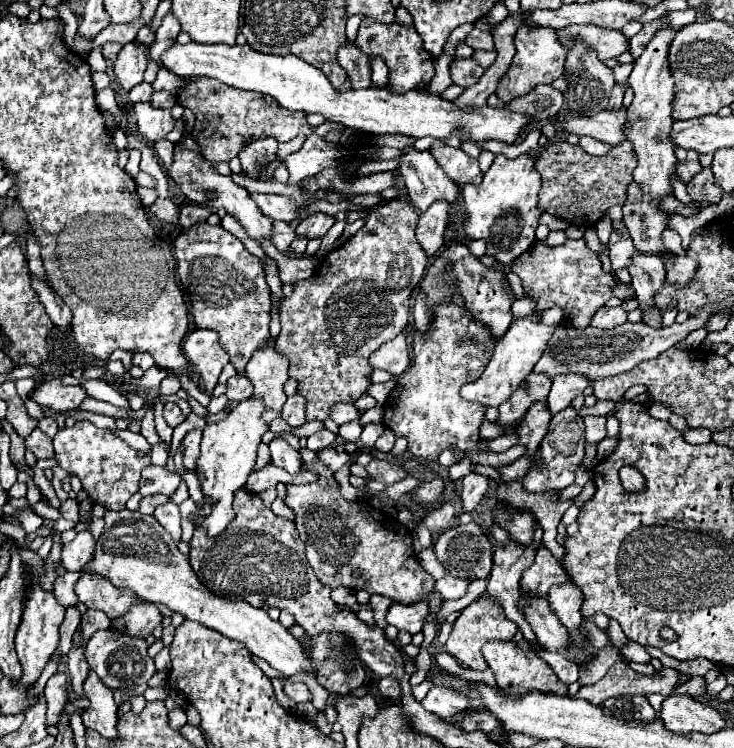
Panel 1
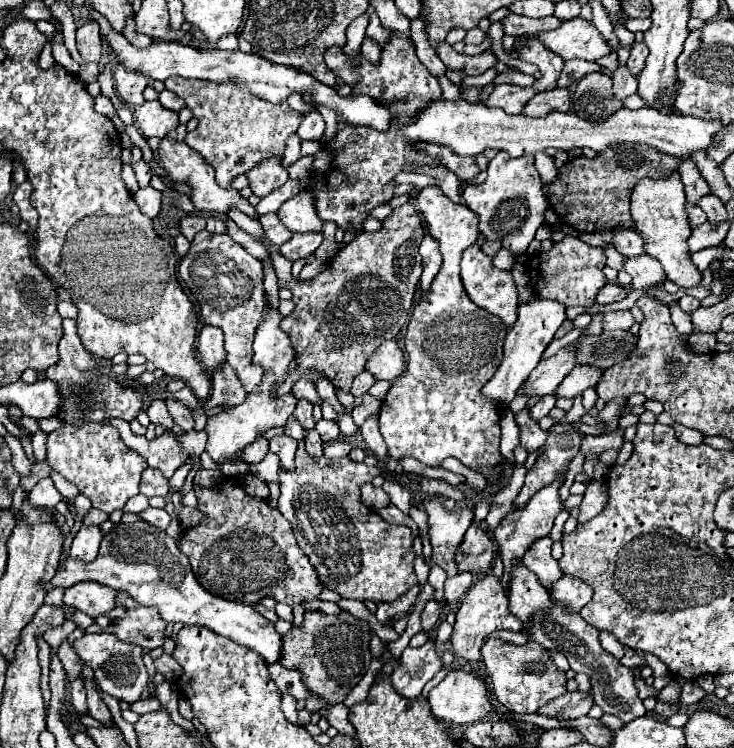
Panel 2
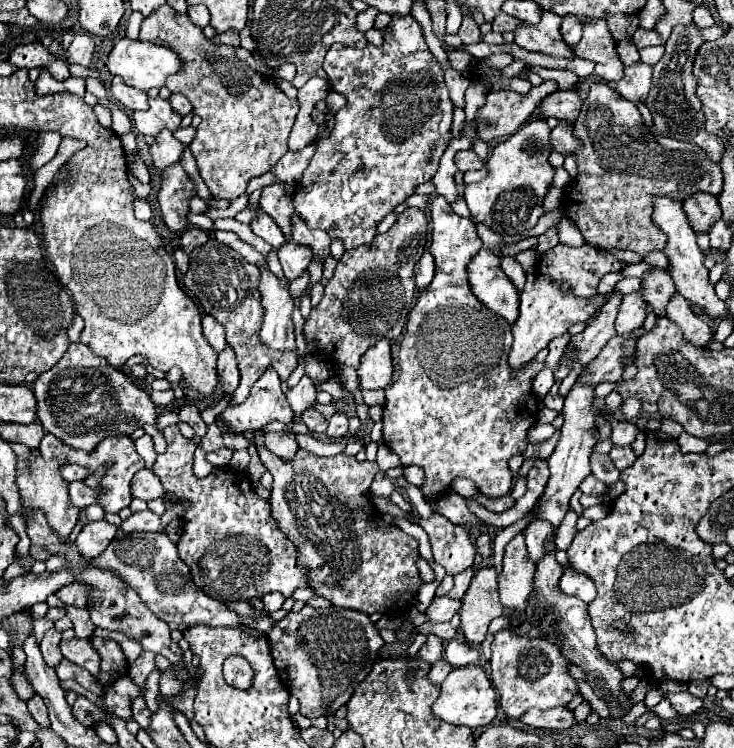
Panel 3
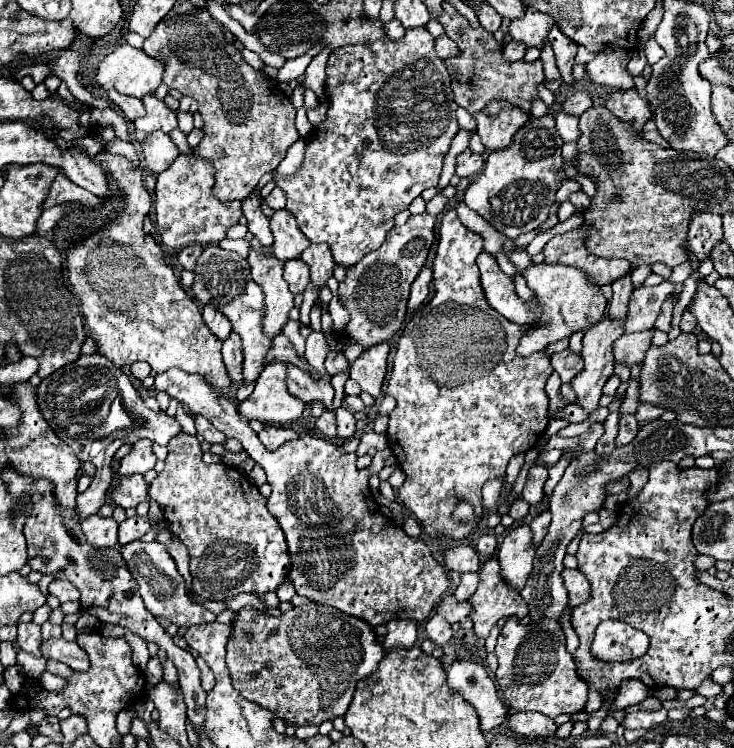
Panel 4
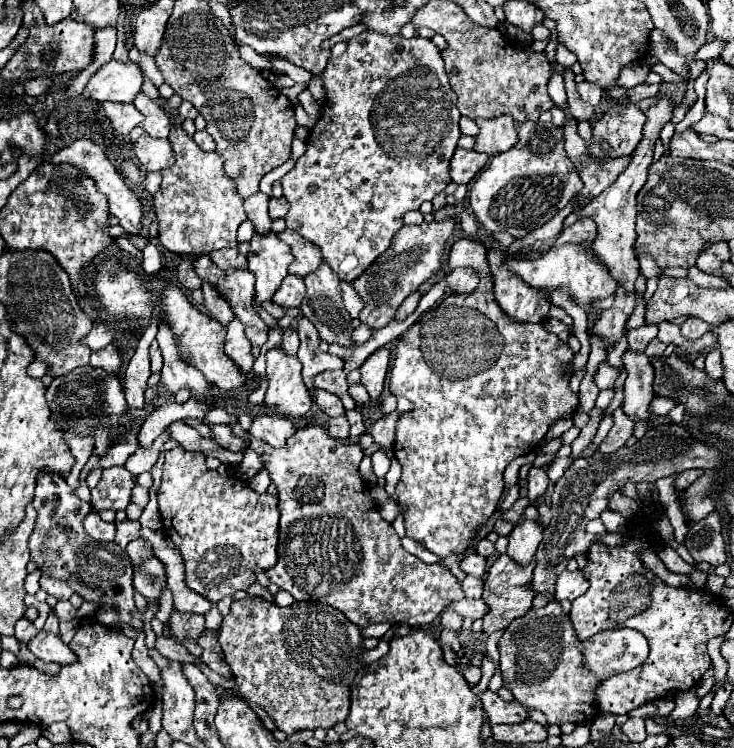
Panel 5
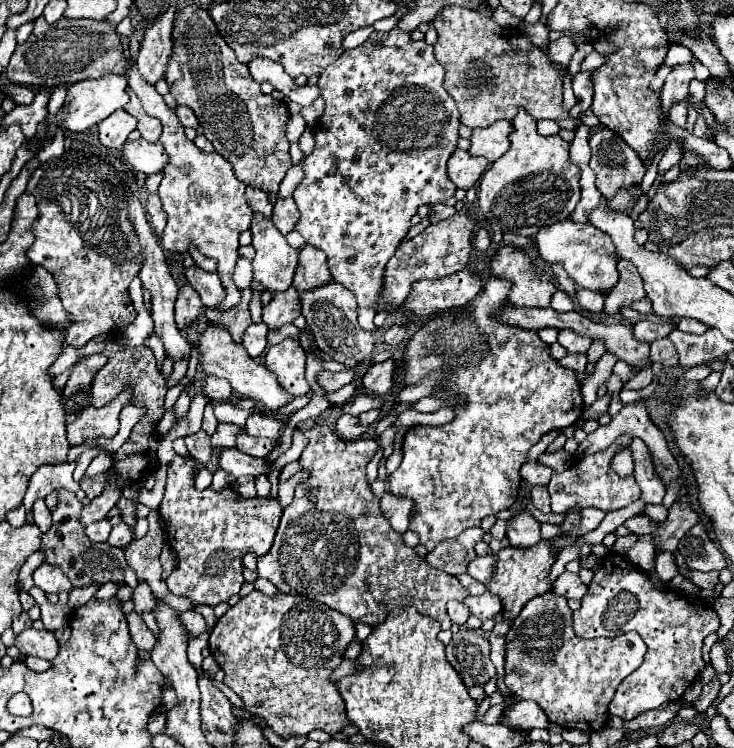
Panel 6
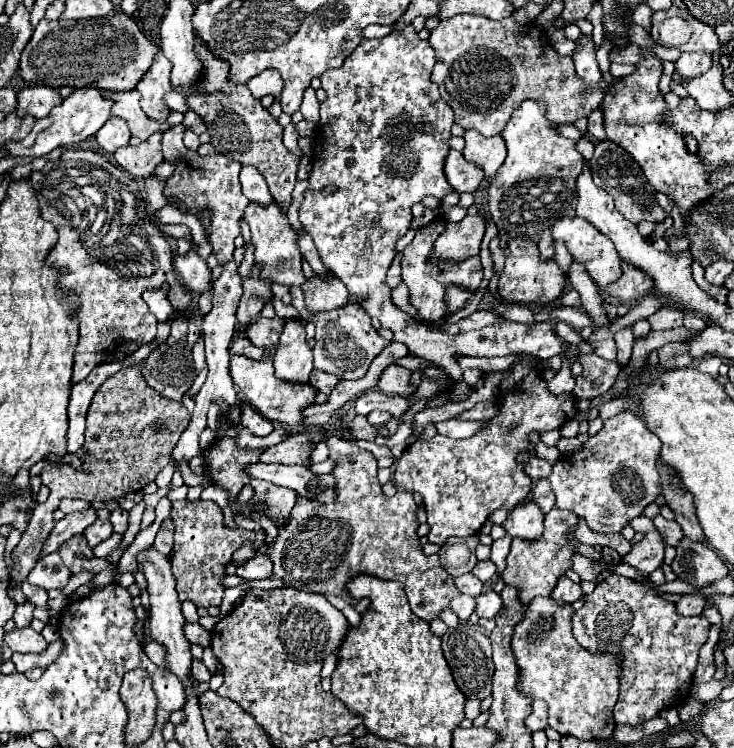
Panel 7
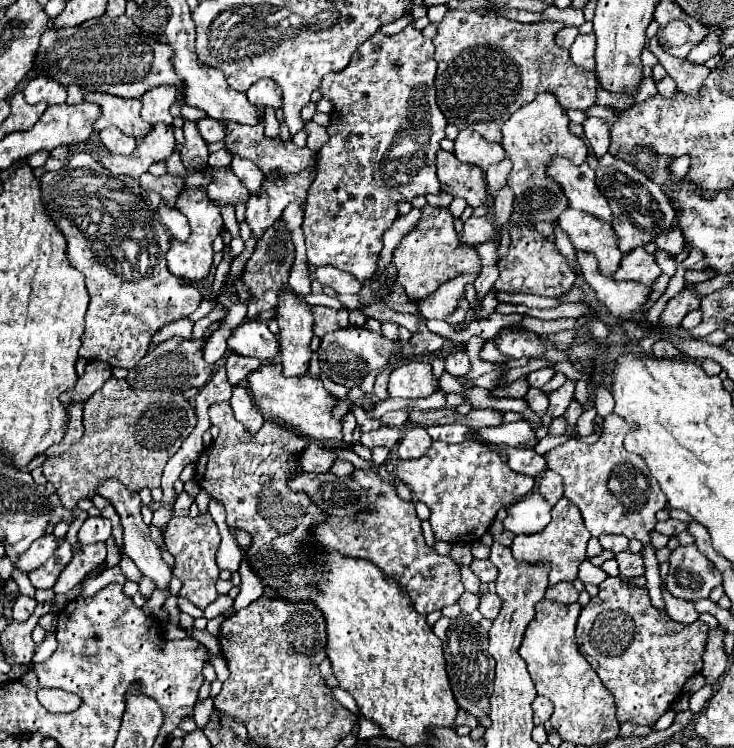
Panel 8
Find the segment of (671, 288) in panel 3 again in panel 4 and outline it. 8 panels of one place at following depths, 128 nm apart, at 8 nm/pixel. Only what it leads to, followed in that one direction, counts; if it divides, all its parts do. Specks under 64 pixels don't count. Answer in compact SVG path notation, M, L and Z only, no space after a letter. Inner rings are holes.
M668 298L666 300L666 304L662 306L662 312L660 312L660 316L658 316L658 320L656 320L656 330L662 330L662 332L670 332L670 328L672 328L672 308L674 308L674 304L676 304L676 300L674 298Z

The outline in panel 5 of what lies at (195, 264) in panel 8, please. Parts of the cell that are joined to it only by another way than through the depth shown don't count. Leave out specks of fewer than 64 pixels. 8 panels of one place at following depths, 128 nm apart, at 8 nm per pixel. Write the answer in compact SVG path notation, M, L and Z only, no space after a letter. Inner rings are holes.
M202 286L204 298L206 298L206 310L208 314L218 320L222 326L228 326L228 322L234 318L234 312L230 310L230 304L226 304L226 298L222 298L222 294L218 294L218 290L214 290L214 286Z

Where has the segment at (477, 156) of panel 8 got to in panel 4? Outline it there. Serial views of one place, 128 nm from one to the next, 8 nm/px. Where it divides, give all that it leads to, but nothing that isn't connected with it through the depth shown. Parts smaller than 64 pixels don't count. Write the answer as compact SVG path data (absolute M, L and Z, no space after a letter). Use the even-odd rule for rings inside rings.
M496 102L496 116L490 116L488 112L474 114L478 122L476 134L480 136L486 150L502 150L512 144L512 138L520 126L529 121L529 117L518 107L506 106Z

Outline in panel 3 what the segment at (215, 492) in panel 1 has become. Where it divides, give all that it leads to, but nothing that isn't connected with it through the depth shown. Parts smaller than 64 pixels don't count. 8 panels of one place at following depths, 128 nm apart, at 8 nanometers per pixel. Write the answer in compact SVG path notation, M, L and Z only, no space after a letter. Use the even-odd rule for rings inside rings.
M269 366L252 386L250 396L242 404L226 408L220 418L230 424L230 434L240 434L244 430L260 430L272 420L290 424L294 412L282 392L278 373ZM222 448L222 450L218 450L218 452L208 452L206 458L214 467L225 467L232 458L232 450Z

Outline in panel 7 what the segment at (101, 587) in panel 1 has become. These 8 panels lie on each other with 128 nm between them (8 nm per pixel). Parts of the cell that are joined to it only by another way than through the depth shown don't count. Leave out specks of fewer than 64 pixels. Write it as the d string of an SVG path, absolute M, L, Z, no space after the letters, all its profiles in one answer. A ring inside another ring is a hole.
M58 552L38 560L34 570L28 574L28 582L44 590L52 590L52 588L62 590L68 584L68 580L70 580L70 570L66 570Z

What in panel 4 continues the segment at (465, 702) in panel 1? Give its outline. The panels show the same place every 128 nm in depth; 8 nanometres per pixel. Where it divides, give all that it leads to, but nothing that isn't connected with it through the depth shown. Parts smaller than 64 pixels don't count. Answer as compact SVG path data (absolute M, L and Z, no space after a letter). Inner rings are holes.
M454 660L448 668L448 686L458 690L458 694L468 700L478 716L482 732L488 732L504 722L508 716L506 704L498 698L498 690L494 680L486 674L480 664L468 660Z

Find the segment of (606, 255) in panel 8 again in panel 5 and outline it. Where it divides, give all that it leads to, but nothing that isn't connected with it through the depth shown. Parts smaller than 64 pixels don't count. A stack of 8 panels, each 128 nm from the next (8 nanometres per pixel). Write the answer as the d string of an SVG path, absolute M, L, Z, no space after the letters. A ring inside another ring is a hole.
M570 242L562 246L550 248L546 254L542 254L538 260L508 260L508 268L516 272L524 282L530 286L536 286L540 290L552 292L556 288L562 288L570 292L580 306L584 306L586 312L594 312L592 304L596 300L608 298L616 292L616 280L612 278L608 266L594 254L592 246Z

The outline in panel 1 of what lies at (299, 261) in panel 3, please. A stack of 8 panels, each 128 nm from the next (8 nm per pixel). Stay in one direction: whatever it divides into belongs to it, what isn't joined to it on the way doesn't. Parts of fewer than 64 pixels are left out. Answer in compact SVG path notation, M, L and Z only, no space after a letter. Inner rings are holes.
M314 212L314 214L308 214L296 228L296 236L300 238L324 238L326 232L330 230L330 226L334 224L334 218L332 216L326 216L322 212Z

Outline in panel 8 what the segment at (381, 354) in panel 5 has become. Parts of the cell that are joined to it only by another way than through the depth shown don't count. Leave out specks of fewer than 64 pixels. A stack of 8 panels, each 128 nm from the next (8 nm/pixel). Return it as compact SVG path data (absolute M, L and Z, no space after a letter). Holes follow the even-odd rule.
M404 362L392 370L388 380L388 392L396 398L426 398L438 390L438 380L432 374L432 364L428 362Z

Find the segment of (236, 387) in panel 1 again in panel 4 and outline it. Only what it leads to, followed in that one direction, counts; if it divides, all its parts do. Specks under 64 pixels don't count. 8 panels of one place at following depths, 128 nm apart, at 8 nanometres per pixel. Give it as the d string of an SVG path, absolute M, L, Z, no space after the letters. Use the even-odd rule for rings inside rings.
M230 332L230 336L224 340L222 358L232 382L242 382L242 340L238 334Z

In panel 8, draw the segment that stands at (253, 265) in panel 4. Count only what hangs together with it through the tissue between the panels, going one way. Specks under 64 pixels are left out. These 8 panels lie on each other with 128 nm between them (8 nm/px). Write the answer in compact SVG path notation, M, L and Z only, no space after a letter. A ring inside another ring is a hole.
M316 166L302 170L302 174L290 174L290 178L264 178L260 194L250 194L246 202L246 222L256 238L282 218L282 212L290 202L306 196L308 186L314 182L314 174Z

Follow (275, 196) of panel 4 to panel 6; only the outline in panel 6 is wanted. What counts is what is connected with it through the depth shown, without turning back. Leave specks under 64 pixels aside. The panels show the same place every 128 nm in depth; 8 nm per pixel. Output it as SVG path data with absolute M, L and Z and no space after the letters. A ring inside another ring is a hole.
M196 4L176 12L174 50L176 54L166 72L172 96L178 104L194 110L204 136L212 142L218 154L230 160L238 180L277 196L271 220L284 236L290 234L298 222L298 208L292 197L284 199L277 195L282 178L292 168L288 154L290 142L286 138L286 104L260 92L260 84L252 80L248 66L236 60L234 50L226 46L218 34L208 10Z

